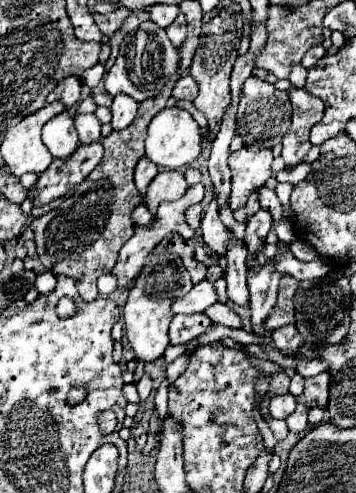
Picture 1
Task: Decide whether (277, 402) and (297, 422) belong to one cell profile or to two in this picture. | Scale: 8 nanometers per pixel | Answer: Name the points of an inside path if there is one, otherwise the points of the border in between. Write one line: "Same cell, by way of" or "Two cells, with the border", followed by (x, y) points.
Two cells, with the border (286, 419), (296, 410), (299, 400)

